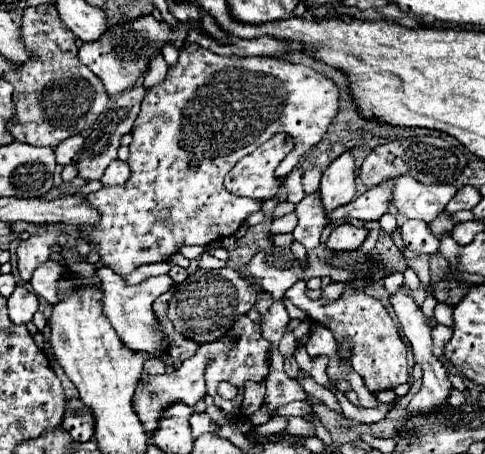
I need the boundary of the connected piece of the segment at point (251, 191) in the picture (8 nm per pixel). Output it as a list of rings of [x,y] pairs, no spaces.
[[[273,135],[267,143],[259,145],[253,153],[237,161],[237,165],[225,177],[225,187],[235,195],[261,201],[273,197],[279,187],[275,169],[293,151],[293,147],[295,139],[291,135]]]

